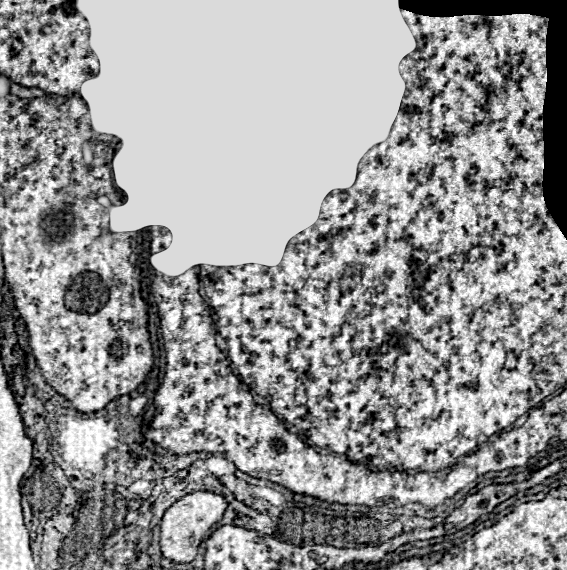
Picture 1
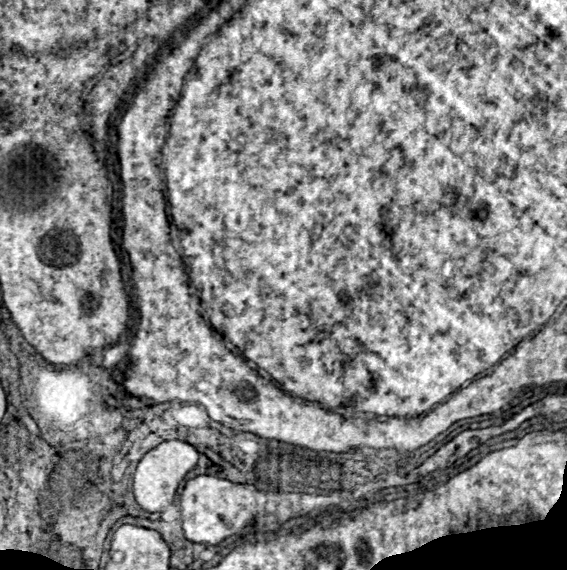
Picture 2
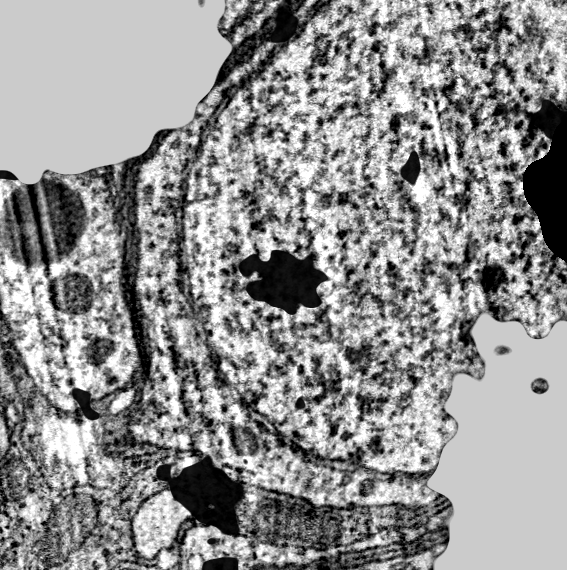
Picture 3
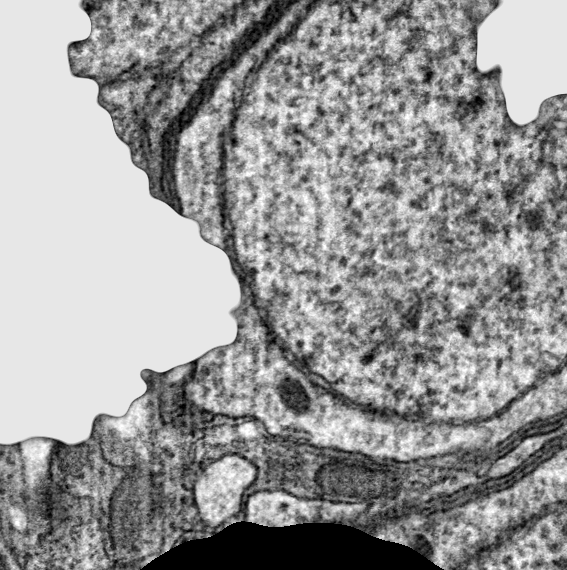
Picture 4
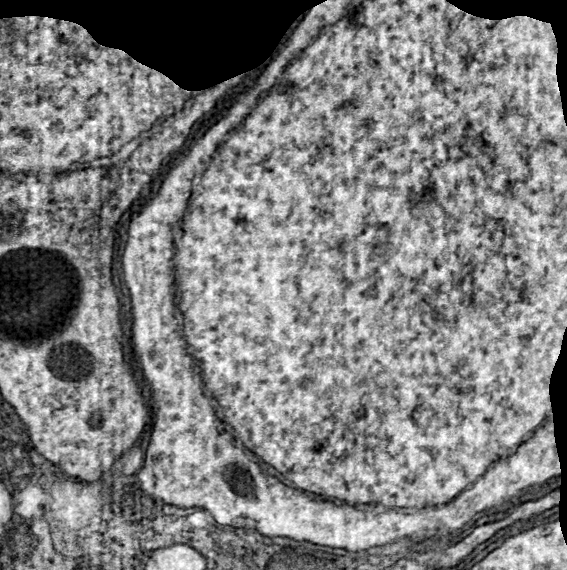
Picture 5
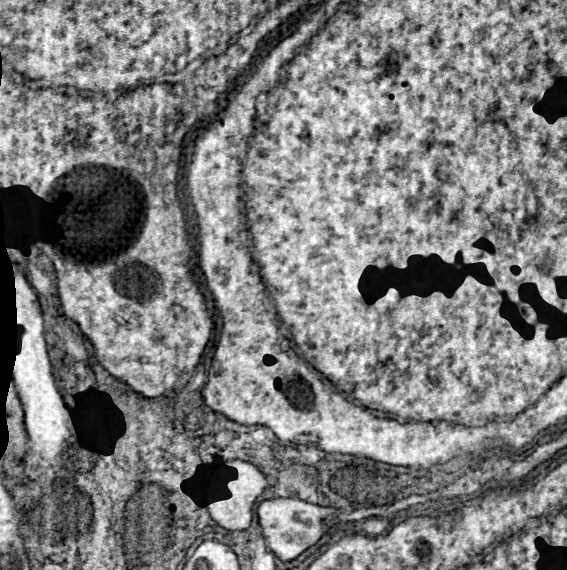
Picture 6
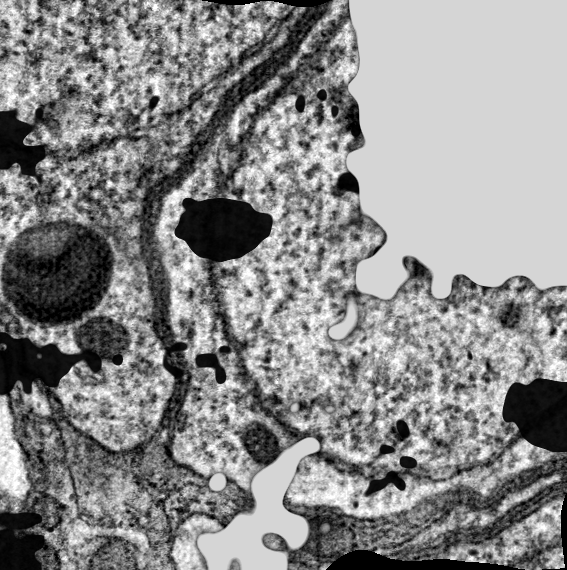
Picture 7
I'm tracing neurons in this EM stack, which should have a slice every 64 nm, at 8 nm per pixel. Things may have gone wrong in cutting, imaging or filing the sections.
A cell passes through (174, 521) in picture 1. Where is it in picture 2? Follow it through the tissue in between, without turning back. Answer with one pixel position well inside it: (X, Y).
(157, 477)

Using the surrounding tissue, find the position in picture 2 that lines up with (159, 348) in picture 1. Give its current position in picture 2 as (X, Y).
(131, 299)

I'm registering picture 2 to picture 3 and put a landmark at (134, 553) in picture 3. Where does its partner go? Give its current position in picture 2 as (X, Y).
(137, 507)

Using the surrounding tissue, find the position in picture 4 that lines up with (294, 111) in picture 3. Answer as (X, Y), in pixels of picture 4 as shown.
(325, 69)

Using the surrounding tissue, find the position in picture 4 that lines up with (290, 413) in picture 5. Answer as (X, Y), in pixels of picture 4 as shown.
(340, 323)

